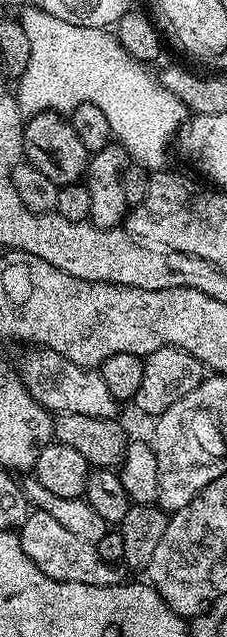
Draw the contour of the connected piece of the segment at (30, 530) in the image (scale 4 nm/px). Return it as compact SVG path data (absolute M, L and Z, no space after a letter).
M34 510L27 513L17 531L20 548L24 548L24 556L44 572L44 576L52 576L52 580L71 582L72 584L92 584L93 586L121 586L124 575L112 562L105 562L100 556L97 545L88 540L80 540L68 528L62 527L48 512Z

